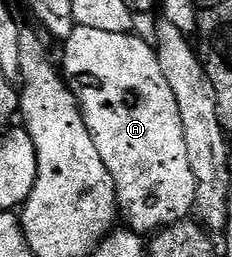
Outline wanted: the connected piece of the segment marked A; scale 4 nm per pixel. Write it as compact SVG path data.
M76 25L75 30L62 42L61 72L75 94L79 110L83 112L85 123L93 135L93 143L97 143L97 151L105 167L109 167L109 175L113 175L115 203L122 224L132 233L151 235L192 216L195 180L193 167L189 167L185 127L181 127L177 99L173 99L173 90L161 71L161 63L157 63L154 48L135 36L134 32L97 31L93 27Z

